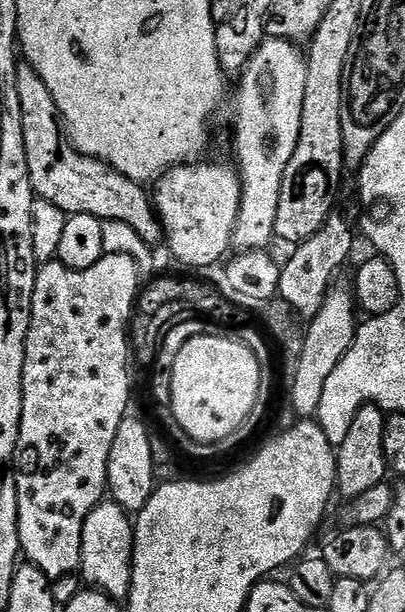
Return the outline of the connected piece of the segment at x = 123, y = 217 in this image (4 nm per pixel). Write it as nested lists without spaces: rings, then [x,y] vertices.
[[[20,63],[17,67],[17,96],[21,99],[21,119],[25,126],[25,155],[29,159],[29,179],[33,183],[36,198],[53,203],[53,207],[61,207],[61,211],[69,215],[98,217],[104,223],[128,225],[133,227],[133,231],[137,231],[137,235],[141,235],[146,245],[158,246],[158,241],[160,244],[164,240],[163,222],[155,211],[152,194],[148,190],[146,193],[143,190],[146,188],[140,182],[131,181],[118,173],[112,165],[86,157],[71,146],[61,124],[57,103],[53,103],[53,95],[49,95],[49,87],[45,87],[45,79],[41,79],[41,75],[37,75],[37,71],[26,63]]]

